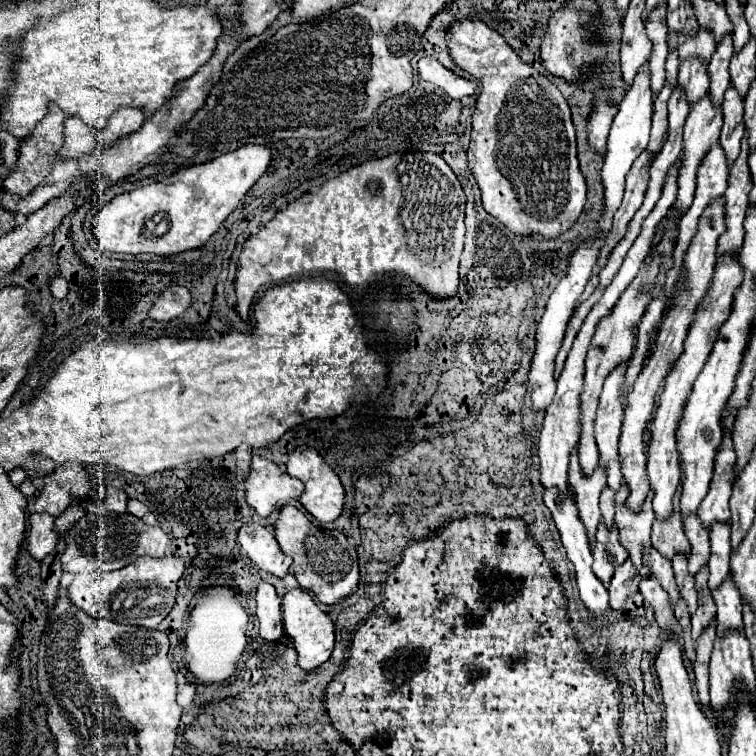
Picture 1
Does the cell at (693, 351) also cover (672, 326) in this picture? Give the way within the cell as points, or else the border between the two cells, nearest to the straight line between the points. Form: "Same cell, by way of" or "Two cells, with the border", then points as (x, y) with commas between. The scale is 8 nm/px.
Two cells, with the border (665, 379), (676, 365), (678, 358), (684, 353), (684, 342), (686, 341), (690, 326), (694, 323), (696, 313), (704, 302)

